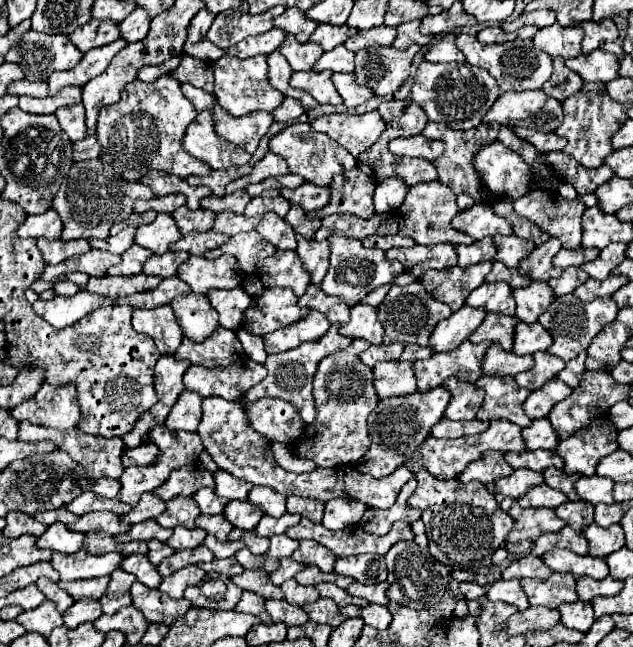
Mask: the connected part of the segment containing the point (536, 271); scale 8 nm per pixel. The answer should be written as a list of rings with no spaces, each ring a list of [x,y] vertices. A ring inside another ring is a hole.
[[[550,237],[544,245],[536,247],[524,261],[520,261],[518,271],[530,277],[530,281],[550,281],[552,277],[560,277],[560,269],[552,265],[552,257],[560,251],[560,241]]]

